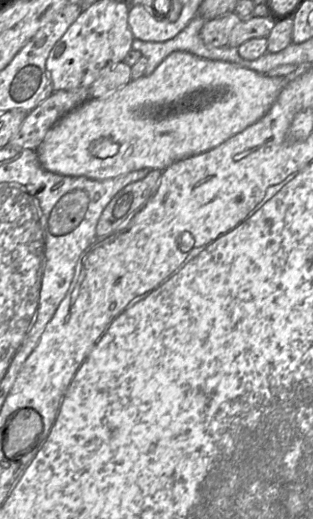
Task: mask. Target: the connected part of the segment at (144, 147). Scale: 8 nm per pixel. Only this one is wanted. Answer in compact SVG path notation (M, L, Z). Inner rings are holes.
M175 51L150 74L102 98L90 98L64 115L36 148L46 170L65 176L108 179L139 169L164 170L176 161L217 147L260 120L292 77L270 77L236 64Z

